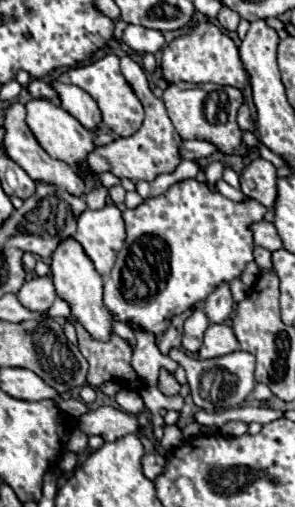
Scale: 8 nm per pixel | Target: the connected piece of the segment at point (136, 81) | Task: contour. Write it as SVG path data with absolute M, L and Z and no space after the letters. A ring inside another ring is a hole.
M124 57L120 59L120 67L122 67L122 73L126 77L126 81L132 85L134 93L138 95L138 99L142 101L144 105L144 111L146 111L146 119L142 123L142 127L136 131L136 135L130 135L126 139L114 139L112 143L108 145L102 145L102 147L96 147L92 153L88 153L86 157L86 167L98 175L98 173L104 173L104 171L110 171L114 173L116 177L128 177L130 181L140 181L140 179L146 179L146 181L152 181L156 175L160 173L170 173L174 171L174 167L180 163L180 157L178 157L178 145L180 145L180 135L176 135L176 129L172 127L172 121L166 113L166 107L162 103L162 99L156 99L148 87L148 81L146 81L146 75L144 71L130 59L130 57Z

